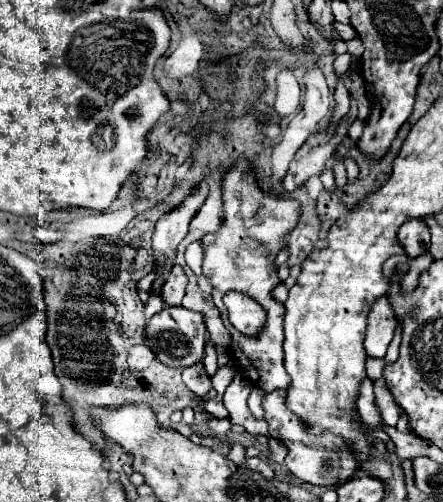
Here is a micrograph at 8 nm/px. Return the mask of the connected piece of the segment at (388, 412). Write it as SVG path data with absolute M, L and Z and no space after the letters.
M381 376L374 381L375 405L378 408L384 423L395 427L400 418L400 408L394 401L393 395L386 387L385 379Z

